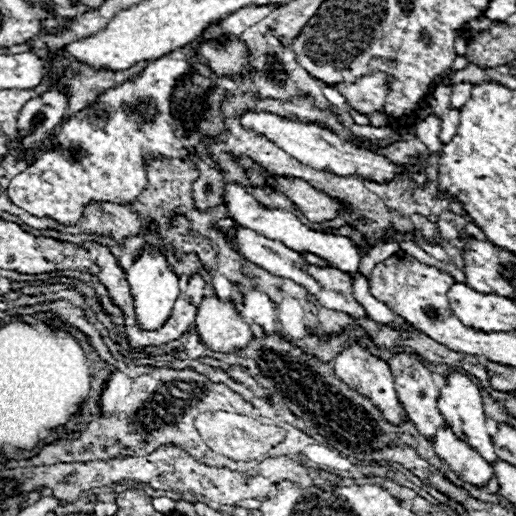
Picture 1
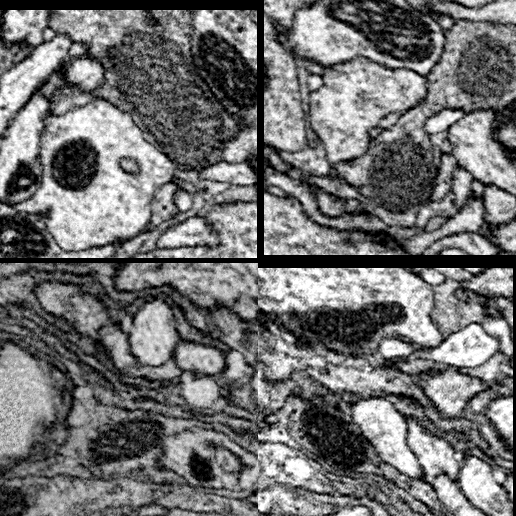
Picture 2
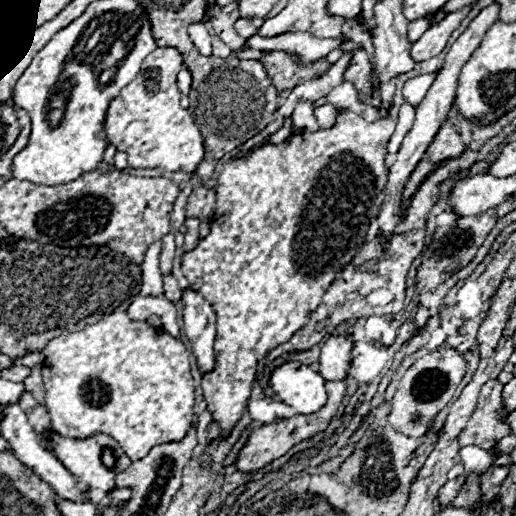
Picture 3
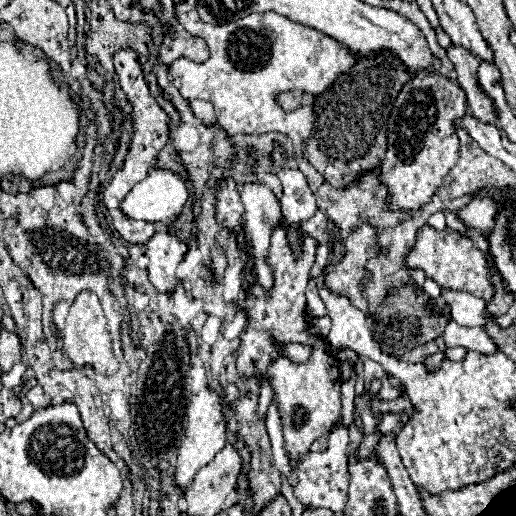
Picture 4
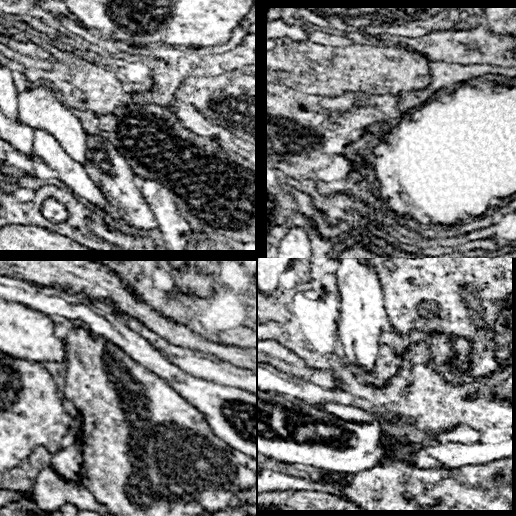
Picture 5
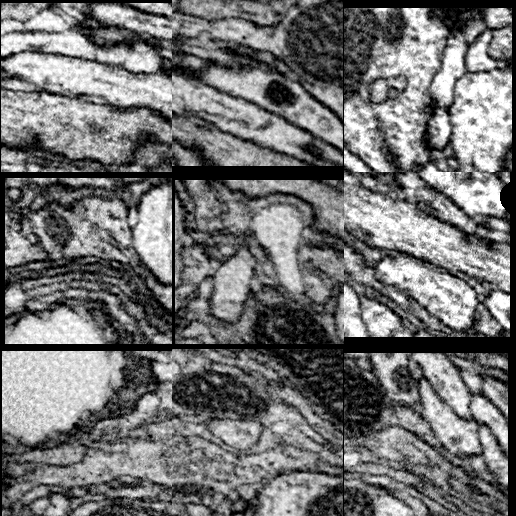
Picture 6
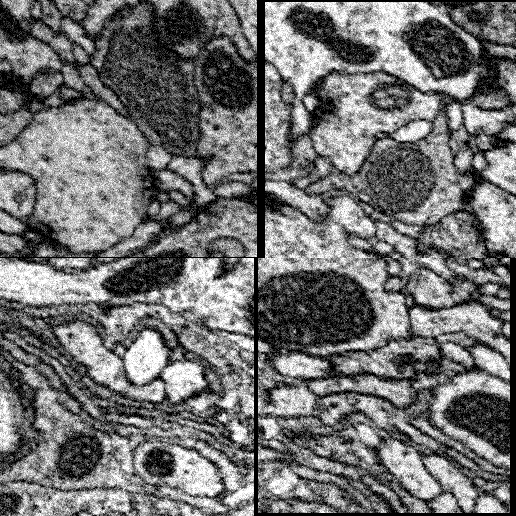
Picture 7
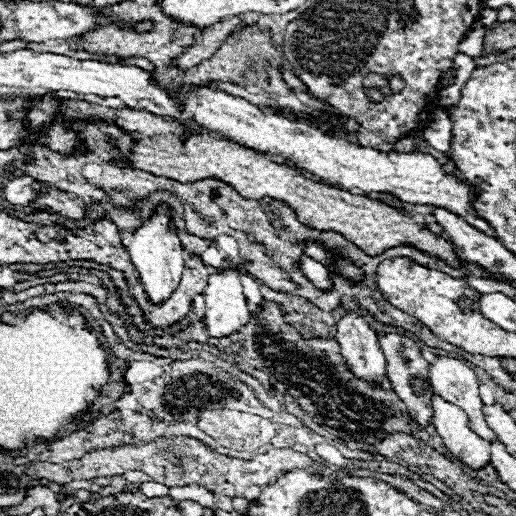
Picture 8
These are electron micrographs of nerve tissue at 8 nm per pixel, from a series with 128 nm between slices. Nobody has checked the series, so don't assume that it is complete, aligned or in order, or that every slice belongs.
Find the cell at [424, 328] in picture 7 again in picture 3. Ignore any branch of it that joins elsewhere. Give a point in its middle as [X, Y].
[391, 56]

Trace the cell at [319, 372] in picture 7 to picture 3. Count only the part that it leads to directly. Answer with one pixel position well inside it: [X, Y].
[429, 119]

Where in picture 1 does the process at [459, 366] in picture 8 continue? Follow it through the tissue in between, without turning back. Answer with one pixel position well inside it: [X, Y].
[459, 401]

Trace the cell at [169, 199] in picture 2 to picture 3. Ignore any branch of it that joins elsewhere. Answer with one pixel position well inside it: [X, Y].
[167, 255]

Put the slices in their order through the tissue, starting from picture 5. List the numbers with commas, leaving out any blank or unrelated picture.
5, 6, 8, 1, 4, 2, 3, 7

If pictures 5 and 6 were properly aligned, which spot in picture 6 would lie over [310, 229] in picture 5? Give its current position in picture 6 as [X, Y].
[215, 301]

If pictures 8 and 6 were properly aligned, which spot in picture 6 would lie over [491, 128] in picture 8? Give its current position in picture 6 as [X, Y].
[487, 135]

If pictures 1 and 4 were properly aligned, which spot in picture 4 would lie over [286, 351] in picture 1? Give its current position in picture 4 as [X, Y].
[194, 331]

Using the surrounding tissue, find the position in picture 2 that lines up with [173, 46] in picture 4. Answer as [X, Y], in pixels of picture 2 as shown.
[31, 227]

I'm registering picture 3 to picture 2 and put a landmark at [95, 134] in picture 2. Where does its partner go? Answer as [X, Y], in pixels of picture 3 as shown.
[76, 361]

